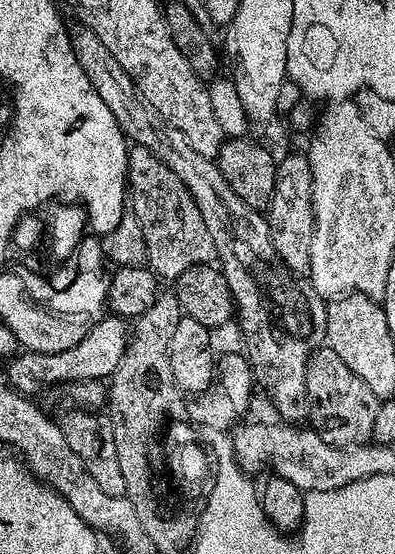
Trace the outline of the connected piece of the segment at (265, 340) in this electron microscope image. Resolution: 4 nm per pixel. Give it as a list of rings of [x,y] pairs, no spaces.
[[[81,23],[75,24],[70,29],[70,42],[76,51],[76,59],[80,67],[84,67],[84,75],[93,85],[93,89],[100,95],[108,109],[112,111],[127,140],[135,145],[146,147],[160,161],[170,168],[173,173],[186,185],[196,205],[200,209],[201,218],[212,235],[217,253],[217,264],[226,277],[228,287],[234,296],[237,316],[242,316],[242,337],[246,340],[244,356],[250,362],[250,368],[254,375],[257,388],[263,389],[270,396],[274,409],[279,413],[281,420],[286,423],[302,423],[307,420],[308,410],[306,407],[306,367],[310,362],[310,354],[315,348],[323,344],[326,335],[326,307],[327,302],[314,290],[309,280],[297,281],[295,274],[280,259],[276,247],[272,247],[272,235],[266,222],[265,216],[259,210],[248,207],[232,187],[228,187],[228,181],[224,179],[215,160],[200,155],[193,149],[186,136],[179,129],[170,126],[162,120],[157,112],[143,101],[134,86],[134,81],[126,74],[124,67],[116,63],[116,59],[100,43],[100,39],[94,31]]]

